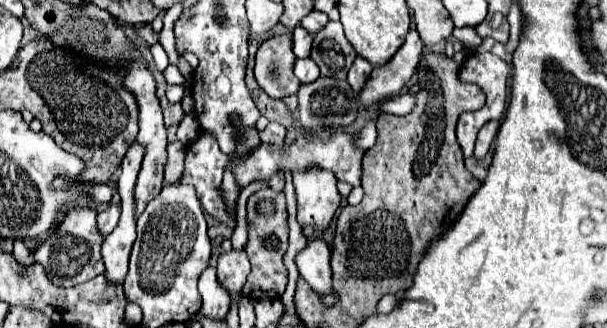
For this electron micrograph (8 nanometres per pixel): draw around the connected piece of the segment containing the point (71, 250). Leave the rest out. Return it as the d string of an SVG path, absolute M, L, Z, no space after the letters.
M73 208L61 226L35 250L35 262L43 266L47 278L59 288L71 288L83 284L99 274L103 274L103 260L101 260L101 242L103 236L95 226L97 212L89 208Z

